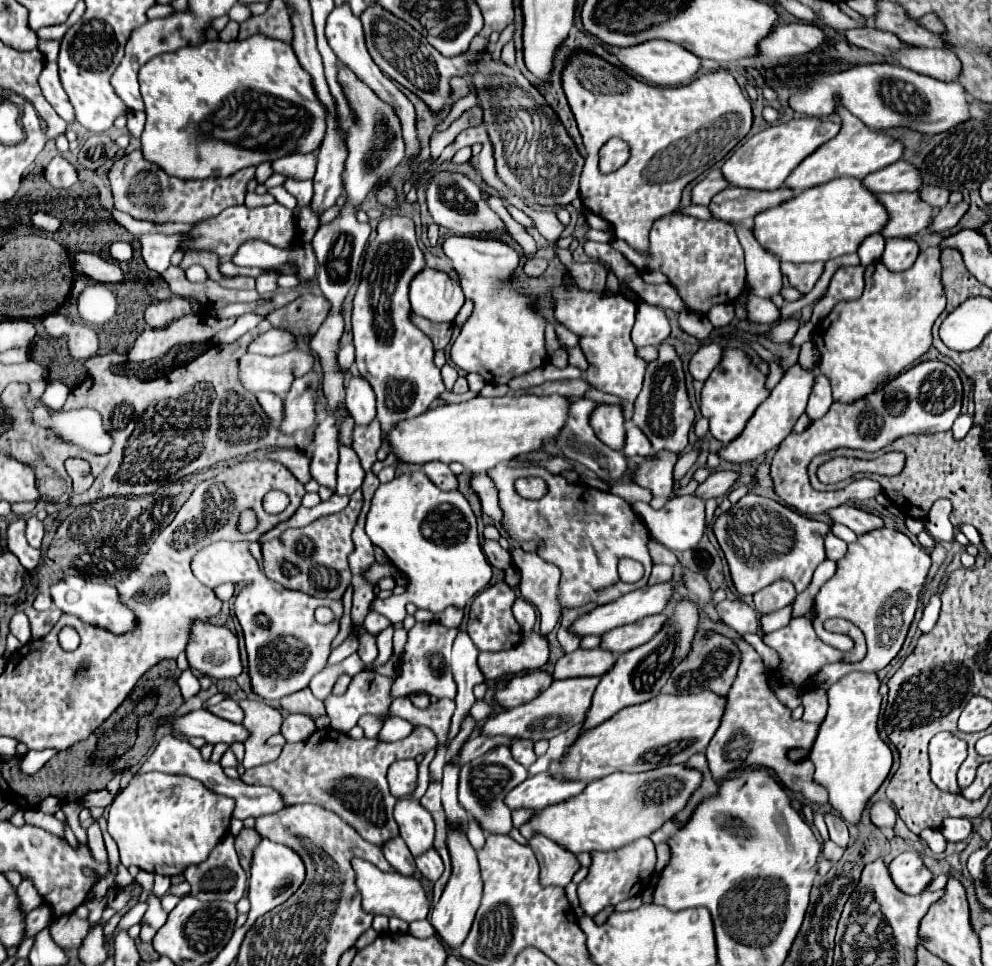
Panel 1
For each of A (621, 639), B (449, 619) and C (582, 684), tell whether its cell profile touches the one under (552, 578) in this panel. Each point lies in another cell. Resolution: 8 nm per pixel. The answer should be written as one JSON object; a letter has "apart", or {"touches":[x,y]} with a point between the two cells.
{"A":"apart","B":"apart","C":"apart"}

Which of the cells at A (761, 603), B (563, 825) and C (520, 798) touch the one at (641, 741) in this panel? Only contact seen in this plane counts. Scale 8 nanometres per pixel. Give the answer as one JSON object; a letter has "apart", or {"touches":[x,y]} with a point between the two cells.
{"A":"apart","B":{"touches":[637,772]},"C":{"touches":[566,779]}}

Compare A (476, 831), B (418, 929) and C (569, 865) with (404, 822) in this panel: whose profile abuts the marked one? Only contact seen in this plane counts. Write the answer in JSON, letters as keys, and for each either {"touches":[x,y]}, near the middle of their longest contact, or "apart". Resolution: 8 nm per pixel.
{"A":"apart","B":"apart","C":"apart"}

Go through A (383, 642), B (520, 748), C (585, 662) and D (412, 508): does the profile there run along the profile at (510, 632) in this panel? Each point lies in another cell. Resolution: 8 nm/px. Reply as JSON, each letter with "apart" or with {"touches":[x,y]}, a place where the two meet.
{"A":"apart","B":"apart","C":"apart","D":{"touches":[479,593]}}

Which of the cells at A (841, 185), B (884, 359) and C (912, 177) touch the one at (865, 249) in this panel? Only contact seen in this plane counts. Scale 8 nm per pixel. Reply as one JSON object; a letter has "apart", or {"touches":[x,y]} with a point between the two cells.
{"A":{"touches":[865,238]},"B":{"touches":[872,262]},"C":"apart"}

